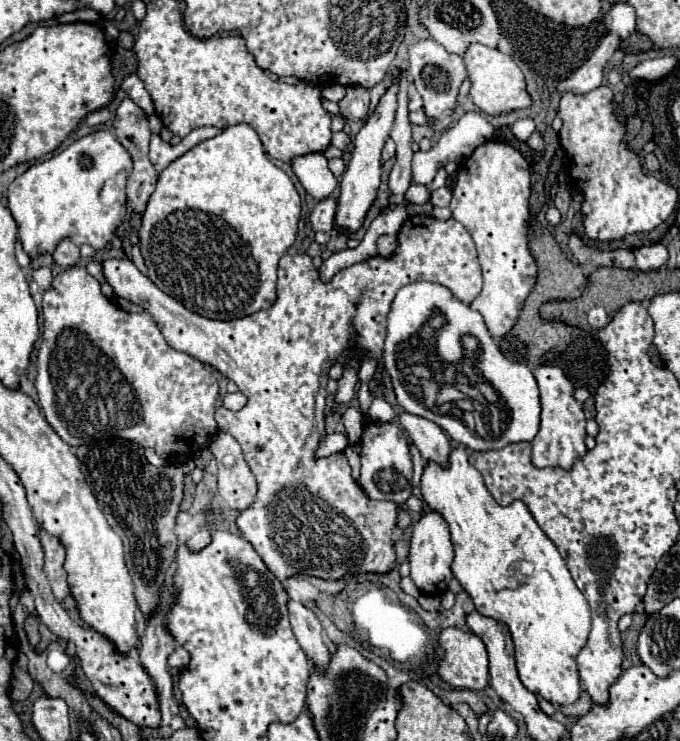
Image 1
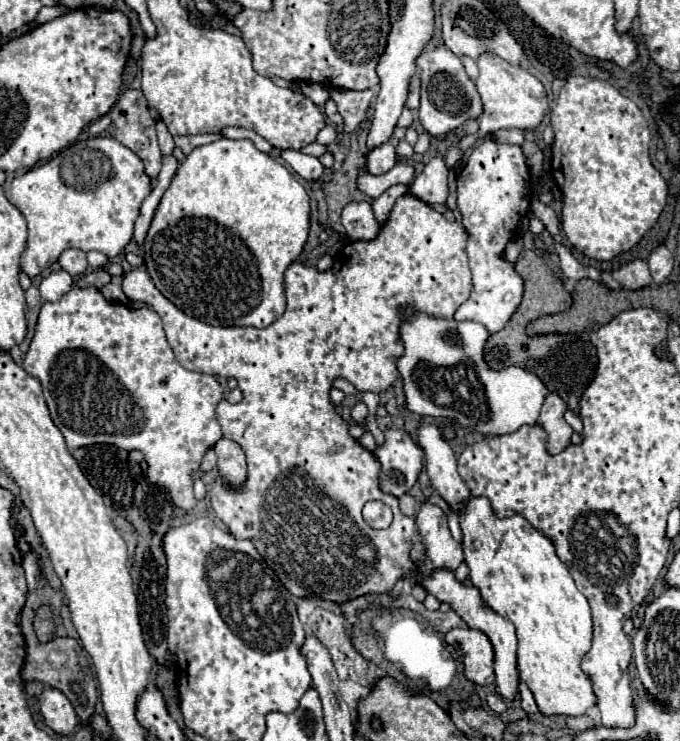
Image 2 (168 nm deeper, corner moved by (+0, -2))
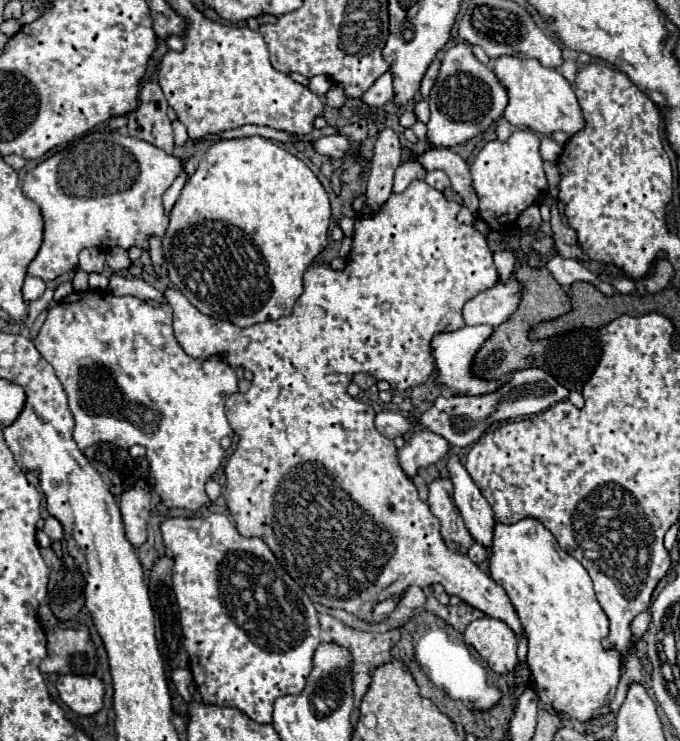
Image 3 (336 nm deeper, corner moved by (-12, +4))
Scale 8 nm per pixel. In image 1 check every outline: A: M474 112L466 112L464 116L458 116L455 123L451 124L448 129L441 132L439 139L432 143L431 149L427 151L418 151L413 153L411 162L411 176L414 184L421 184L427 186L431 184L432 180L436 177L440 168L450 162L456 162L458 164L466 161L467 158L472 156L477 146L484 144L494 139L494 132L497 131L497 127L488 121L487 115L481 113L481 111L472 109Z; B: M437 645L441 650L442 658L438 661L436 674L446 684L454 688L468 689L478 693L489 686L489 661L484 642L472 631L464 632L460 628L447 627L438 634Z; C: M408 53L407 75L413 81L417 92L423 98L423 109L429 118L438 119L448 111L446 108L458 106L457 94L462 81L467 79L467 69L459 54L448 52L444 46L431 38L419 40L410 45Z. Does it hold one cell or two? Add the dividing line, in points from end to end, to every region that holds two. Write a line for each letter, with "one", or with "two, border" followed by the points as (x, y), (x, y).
A: one
B: one
C: one

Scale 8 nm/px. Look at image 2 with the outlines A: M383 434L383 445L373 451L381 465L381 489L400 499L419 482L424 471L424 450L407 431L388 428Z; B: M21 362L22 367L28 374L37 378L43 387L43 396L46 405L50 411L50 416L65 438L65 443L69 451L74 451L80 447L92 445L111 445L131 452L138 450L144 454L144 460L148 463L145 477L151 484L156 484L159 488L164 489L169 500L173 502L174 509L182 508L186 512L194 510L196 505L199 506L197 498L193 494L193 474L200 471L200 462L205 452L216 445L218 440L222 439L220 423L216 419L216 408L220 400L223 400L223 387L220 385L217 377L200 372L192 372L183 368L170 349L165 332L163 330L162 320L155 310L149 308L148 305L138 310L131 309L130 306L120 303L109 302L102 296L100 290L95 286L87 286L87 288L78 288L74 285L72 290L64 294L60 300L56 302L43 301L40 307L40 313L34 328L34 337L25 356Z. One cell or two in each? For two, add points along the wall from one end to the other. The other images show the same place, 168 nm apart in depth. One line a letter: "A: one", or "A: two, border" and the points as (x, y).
A: one
B: one

